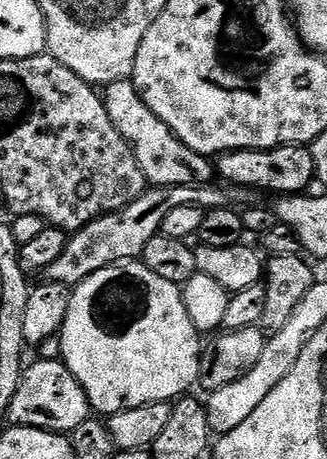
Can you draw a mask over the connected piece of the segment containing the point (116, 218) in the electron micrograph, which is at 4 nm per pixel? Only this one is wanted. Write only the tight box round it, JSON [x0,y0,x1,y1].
[43,186,247,286]

